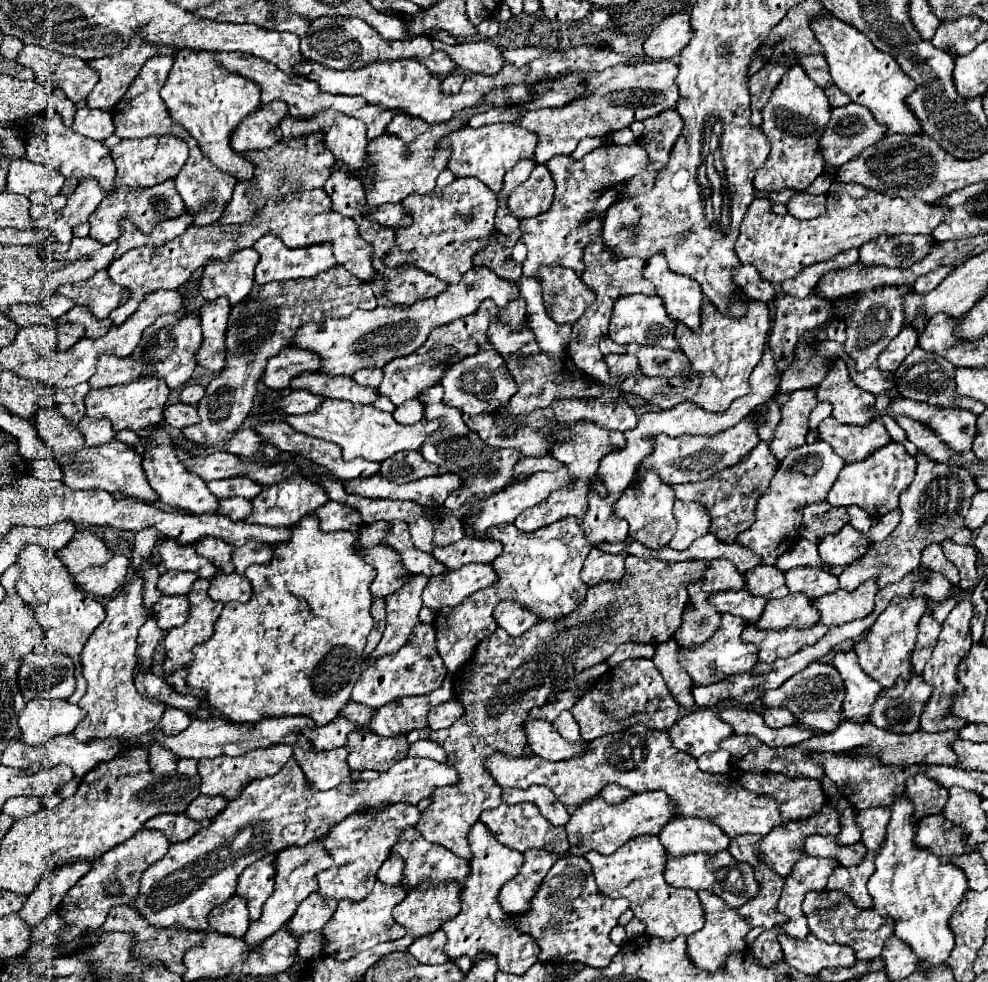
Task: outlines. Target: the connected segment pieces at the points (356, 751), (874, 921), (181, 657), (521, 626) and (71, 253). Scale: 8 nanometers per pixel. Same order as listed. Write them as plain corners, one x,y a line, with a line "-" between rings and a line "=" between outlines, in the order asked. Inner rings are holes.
358,730
348,736
348,764
352,770
380,770
386,772
394,760
408,756
410,744
406,734
382,738
370,730
=
808,892
804,898
804,914
808,918
808,928
814,936
824,942
838,942
850,946
860,960
872,960
880,956
884,942
894,934
894,920
876,914
874,910
856,908
844,892
=
196,580
190,592
186,594
190,602
190,616
186,624
168,630
164,644
166,644
166,662
164,668
166,672
172,666
180,666
192,660
190,648
196,644
206,642
214,634
214,622
218,620
224,604
214,602
208,596
208,580
=
498,602
494,608
494,620
516,638
530,630
538,622
538,616
534,616
528,608
522,608
518,602
=
72,238
70,242
70,248
64,252
64,254
56,254
54,258
60,258
60,260
78,260
78,256
86,256
94,250
102,248
102,244
94,238

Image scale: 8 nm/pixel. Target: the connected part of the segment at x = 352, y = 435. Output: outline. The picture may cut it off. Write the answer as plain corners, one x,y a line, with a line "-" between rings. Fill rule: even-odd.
330,398
324,402
324,406
318,406
318,410
302,416
288,416
286,422
302,434
338,444
342,448
344,460
354,460
360,456
372,462
382,462
400,450
420,450
422,442
440,426
440,420
420,420
416,424
402,426
392,418
392,414
382,412
374,406
352,404
352,402
330,400

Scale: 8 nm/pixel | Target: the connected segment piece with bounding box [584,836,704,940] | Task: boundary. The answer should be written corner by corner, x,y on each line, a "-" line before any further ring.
636,836
630,840
630,844
624,844
610,856
602,856
600,852
586,852
584,858
594,868
594,878
600,892
604,896
630,900
630,910
646,924
646,932
650,936
674,940
676,936
690,936
704,926
704,908
696,892
666,884
666,850
656,836

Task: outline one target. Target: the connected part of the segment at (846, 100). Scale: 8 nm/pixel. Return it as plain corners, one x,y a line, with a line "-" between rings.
826,82
826,84
818,84
818,86
822,86
824,90
826,90
826,96
828,96
828,100
830,100
830,106
832,108
838,108
838,106
846,106
846,104
850,104
852,100
850,100
850,96
846,96
834,82

